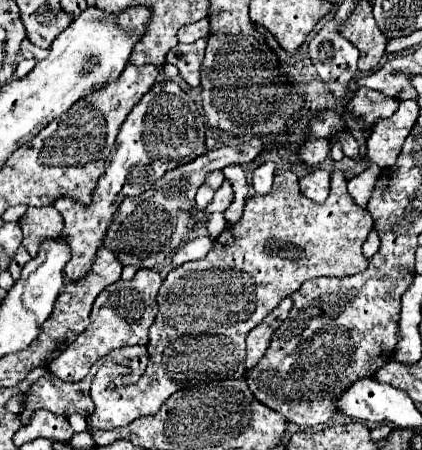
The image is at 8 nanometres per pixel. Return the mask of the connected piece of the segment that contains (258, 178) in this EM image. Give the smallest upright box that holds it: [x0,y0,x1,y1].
[253,163,275,195]

